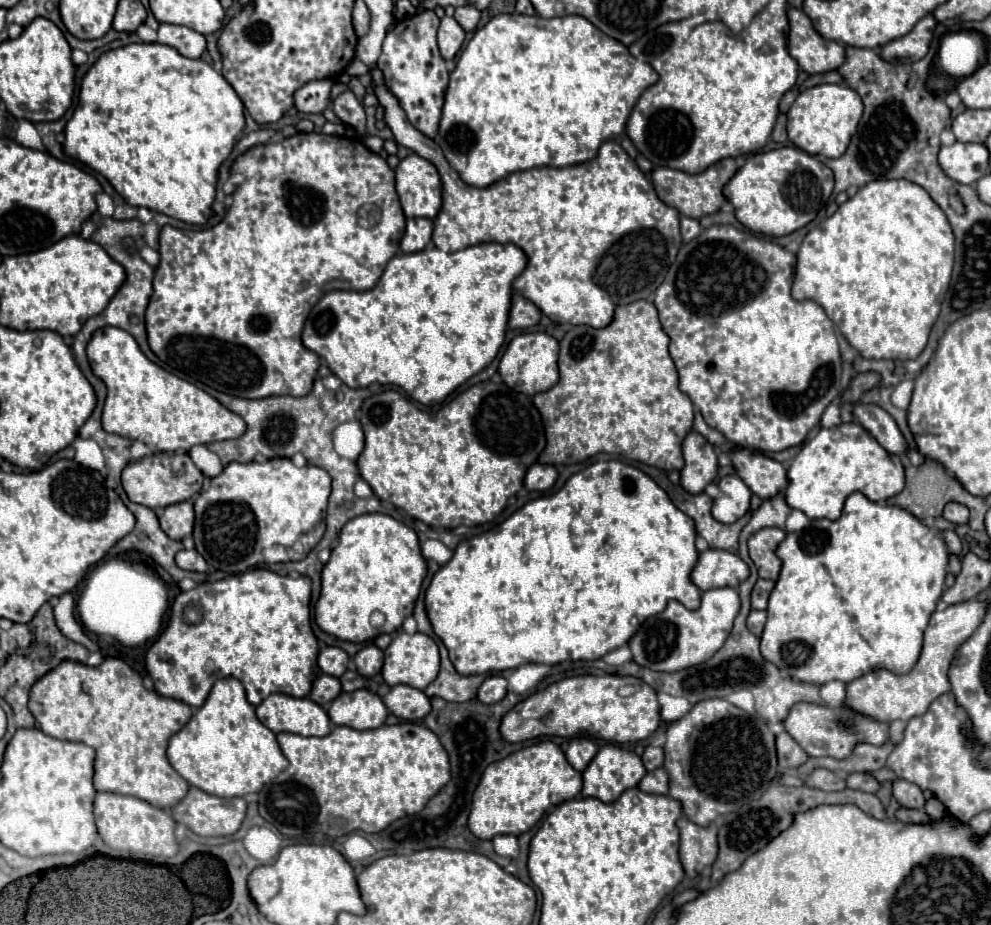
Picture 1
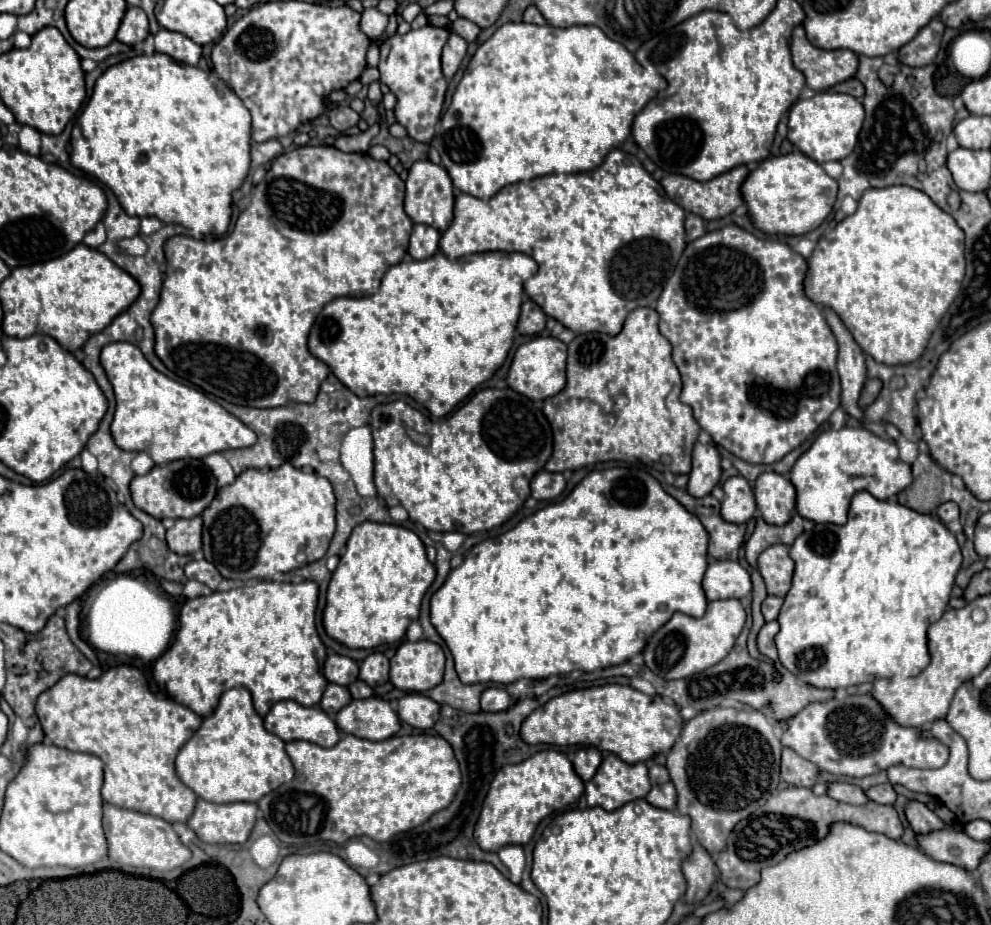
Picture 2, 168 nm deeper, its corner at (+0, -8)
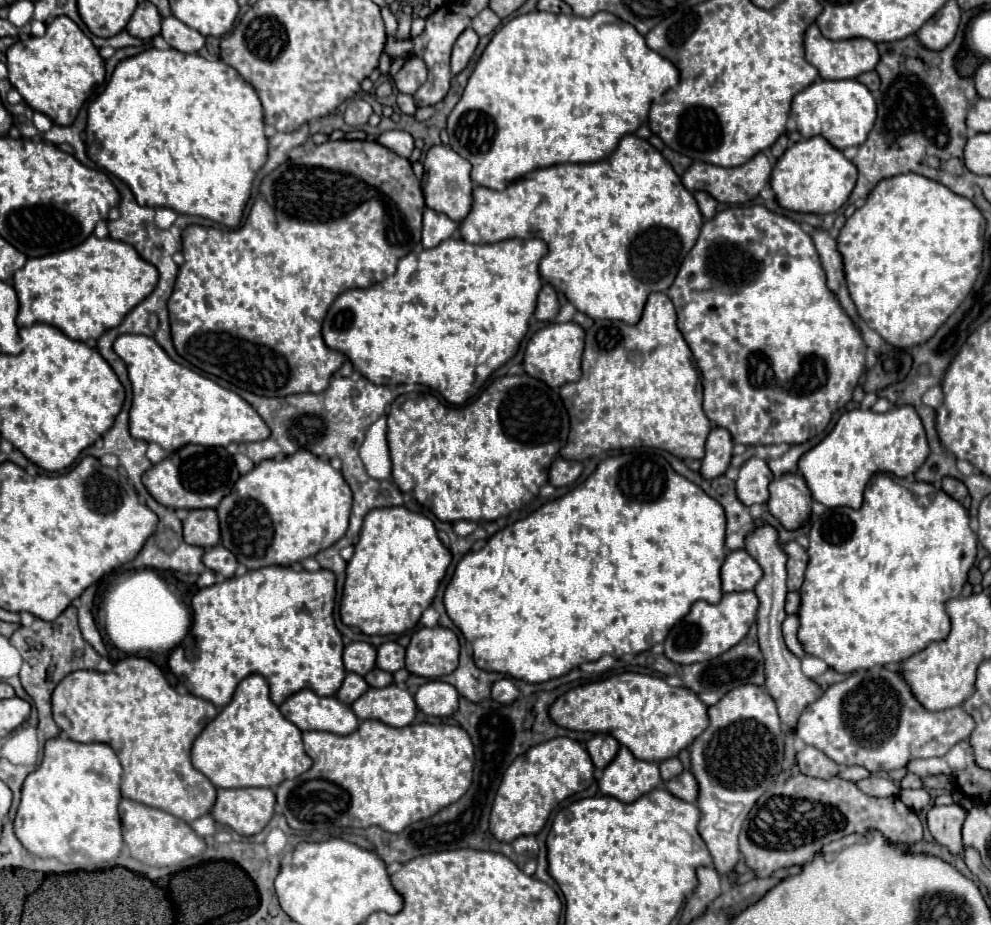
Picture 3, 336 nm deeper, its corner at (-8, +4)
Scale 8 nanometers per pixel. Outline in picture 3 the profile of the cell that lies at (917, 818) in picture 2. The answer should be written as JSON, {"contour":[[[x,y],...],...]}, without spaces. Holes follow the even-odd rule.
{"contour":[[[958,804],[950,806],[932,806],[926,812],[928,830],[936,842],[946,846],[952,854],[962,854],[962,822],[966,818],[966,810]]]}

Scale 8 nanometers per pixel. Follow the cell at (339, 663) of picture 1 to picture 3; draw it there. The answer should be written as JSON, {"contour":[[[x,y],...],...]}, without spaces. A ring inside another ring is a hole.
{"contour":[[[352,642],[344,648],[342,660],[344,660],[344,668],[348,672],[364,676],[376,664],[376,648],[366,642]]]}

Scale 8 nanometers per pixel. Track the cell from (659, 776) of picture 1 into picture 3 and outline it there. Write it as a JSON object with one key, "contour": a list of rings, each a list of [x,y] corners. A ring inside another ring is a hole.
{"contour":[[[684,770],[678,778],[672,778],[668,782],[664,782],[664,788],[674,794],[676,798],[680,800],[686,800],[686,802],[696,802],[696,796],[698,796],[698,788],[696,788],[696,780],[692,776],[690,770]]]}

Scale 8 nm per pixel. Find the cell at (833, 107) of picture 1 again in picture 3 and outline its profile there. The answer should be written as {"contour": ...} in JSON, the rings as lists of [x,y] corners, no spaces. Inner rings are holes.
{"contour":[[[816,80],[800,94],[794,96],[792,102],[792,118],[796,120],[798,132],[804,138],[822,136],[834,148],[846,150],[850,146],[860,146],[866,142],[868,132],[876,120],[876,102],[870,90],[858,80]]]}

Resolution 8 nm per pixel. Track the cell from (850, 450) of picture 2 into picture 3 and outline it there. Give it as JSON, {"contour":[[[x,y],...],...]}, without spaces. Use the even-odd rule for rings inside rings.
{"contour":[[[896,406],[884,414],[856,408],[844,412],[832,432],[800,458],[798,472],[804,476],[816,502],[828,508],[860,508],[864,486],[872,474],[890,472],[906,478],[924,464],[926,456],[926,432],[912,406]]]}

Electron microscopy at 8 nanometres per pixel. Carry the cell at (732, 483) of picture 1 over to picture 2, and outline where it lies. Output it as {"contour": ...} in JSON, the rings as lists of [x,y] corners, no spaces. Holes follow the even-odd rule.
{"contour":[[[732,476],[724,482],[722,488],[726,492],[726,498],[722,502],[722,518],[734,524],[748,522],[756,512],[754,492],[748,480],[742,476]]]}

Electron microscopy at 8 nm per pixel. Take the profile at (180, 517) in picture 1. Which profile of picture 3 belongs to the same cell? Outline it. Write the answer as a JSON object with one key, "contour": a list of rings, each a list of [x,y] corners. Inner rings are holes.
{"contour":[[[190,510],[188,518],[182,522],[184,526],[184,540],[192,546],[216,546],[220,542],[220,526],[216,510]]]}

